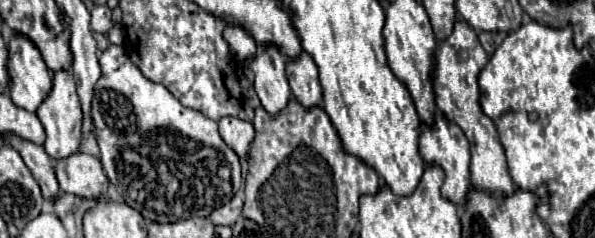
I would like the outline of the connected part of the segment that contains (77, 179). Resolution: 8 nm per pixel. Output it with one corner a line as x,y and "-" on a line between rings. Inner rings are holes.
87,153
55,161
55,173
61,191
81,199
101,199
103,185
109,181
101,161

